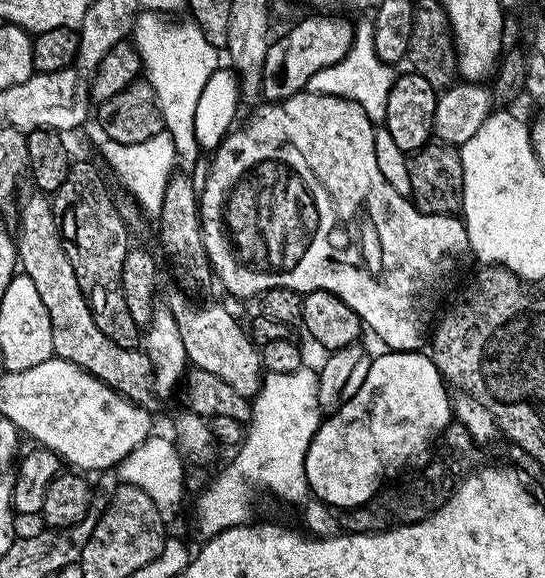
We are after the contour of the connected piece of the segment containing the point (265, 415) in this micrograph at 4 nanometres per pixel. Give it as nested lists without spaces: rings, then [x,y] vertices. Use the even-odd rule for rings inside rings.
[[[304,365],[293,374],[267,372],[251,402],[246,432],[232,461],[198,497],[194,525],[203,538],[214,538],[229,528],[243,526],[249,519],[254,488],[266,489],[303,504],[311,494],[307,481],[307,451],[322,420],[319,403],[319,372]]]

